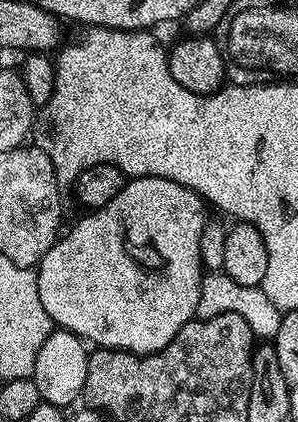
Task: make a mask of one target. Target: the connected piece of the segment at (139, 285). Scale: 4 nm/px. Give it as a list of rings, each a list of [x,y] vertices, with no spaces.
[[[136,177],[124,184],[123,190],[112,199],[109,204],[100,209],[88,212],[71,230],[64,232],[51,246],[49,252],[40,259],[36,272],[37,291],[41,299],[41,307],[49,315],[49,319],[60,329],[68,329],[82,337],[84,342],[101,349],[120,349],[126,353],[146,355],[161,351],[195,317],[197,311],[197,299],[201,293],[201,283],[205,274],[201,257],[201,235],[209,224],[207,218],[208,206],[204,198],[185,187],[181,183],[173,183],[169,179],[160,177]]]

